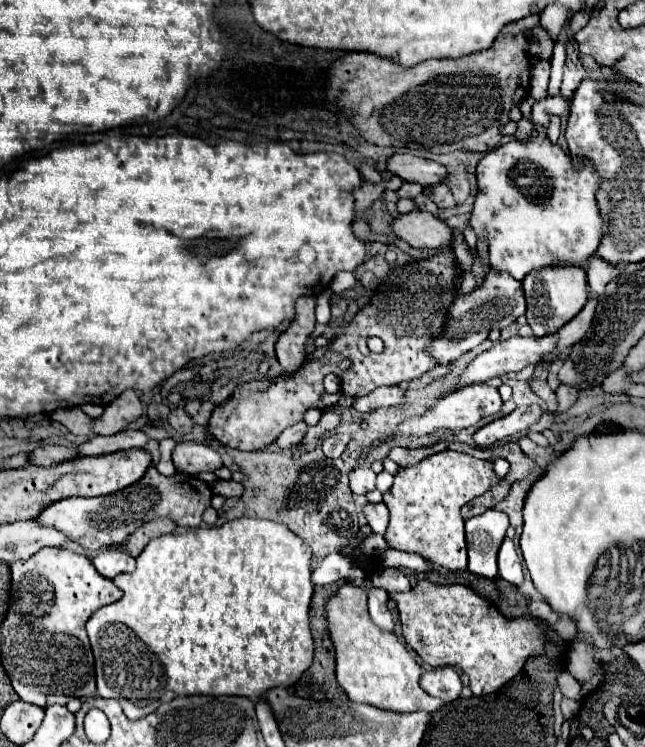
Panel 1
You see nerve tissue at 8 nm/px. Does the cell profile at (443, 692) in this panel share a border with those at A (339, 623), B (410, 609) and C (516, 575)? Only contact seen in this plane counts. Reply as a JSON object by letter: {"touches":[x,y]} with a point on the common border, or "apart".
{"A":{"touches":[426,691]},"B":{"touches":[443,665]},"C":"apart"}

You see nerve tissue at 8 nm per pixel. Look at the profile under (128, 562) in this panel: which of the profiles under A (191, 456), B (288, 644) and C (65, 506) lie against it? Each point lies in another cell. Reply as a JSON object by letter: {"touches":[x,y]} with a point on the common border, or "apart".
{"A":"apart","B":{"touches":[127,572]},"C":{"touches":[105,547]}}

